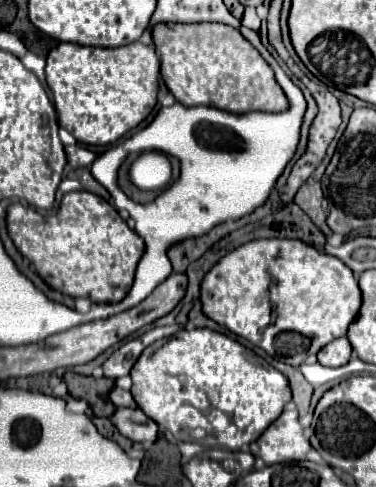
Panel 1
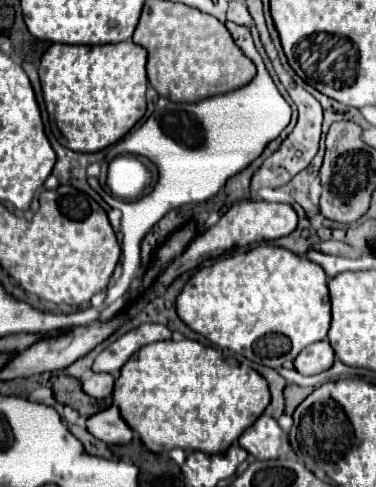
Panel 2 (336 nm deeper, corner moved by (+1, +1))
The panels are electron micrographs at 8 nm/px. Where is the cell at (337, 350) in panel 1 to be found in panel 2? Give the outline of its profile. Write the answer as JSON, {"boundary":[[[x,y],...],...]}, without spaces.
{"boundary":[[[327,341],[313,343],[301,351],[301,355],[295,359],[295,369],[303,375],[315,375],[321,371],[327,371],[335,361],[335,353]]]}

